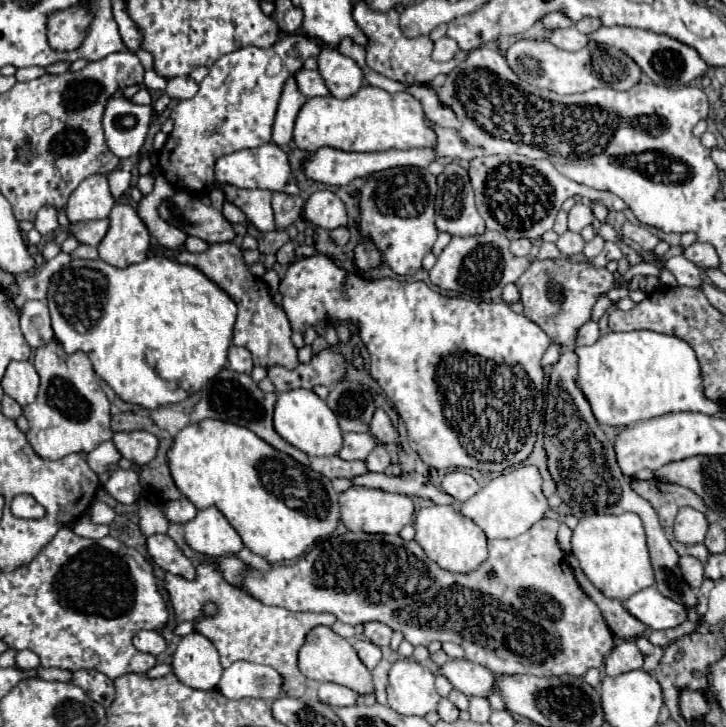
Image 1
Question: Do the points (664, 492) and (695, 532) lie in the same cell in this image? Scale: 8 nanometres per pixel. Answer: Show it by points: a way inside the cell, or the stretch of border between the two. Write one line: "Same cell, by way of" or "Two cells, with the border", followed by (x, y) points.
Two cells, with the border (670, 531), (674, 526), (674, 521), (677, 517), (677, 512), (681, 508), (696, 508), (697, 510), (699, 510), (699, 512), (704, 512), (708, 515)

